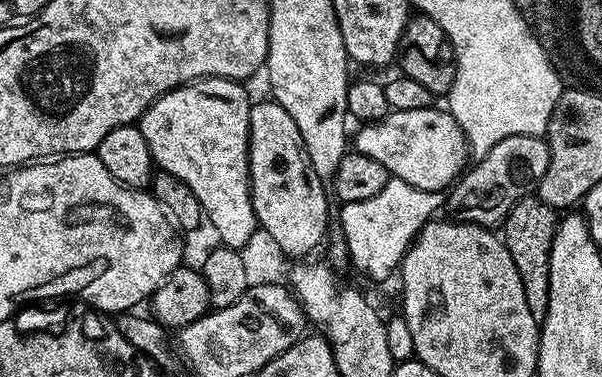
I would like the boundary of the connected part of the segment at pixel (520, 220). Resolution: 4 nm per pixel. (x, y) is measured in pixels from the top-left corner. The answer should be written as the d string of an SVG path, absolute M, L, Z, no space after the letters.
M528 196L508 212L501 226L501 237L507 244L509 256L513 256L513 264L517 264L517 276L521 276L521 288L525 288L525 301L536 320L545 317L549 308L549 256L556 225L556 211L535 196Z

